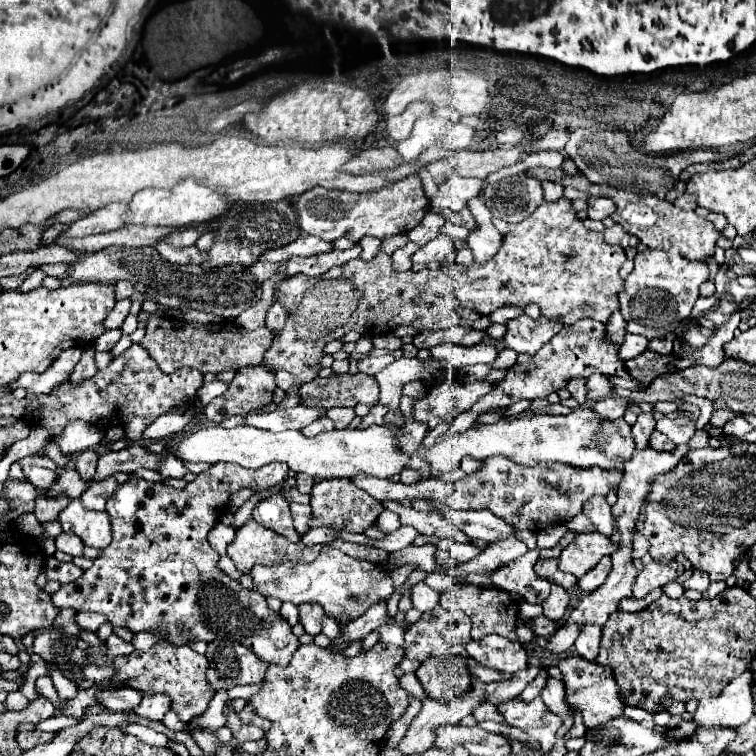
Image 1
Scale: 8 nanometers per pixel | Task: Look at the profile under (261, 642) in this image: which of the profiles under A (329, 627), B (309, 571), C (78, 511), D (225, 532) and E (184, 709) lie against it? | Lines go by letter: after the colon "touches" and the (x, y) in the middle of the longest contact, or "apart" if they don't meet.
A: apart
B: touches (260, 592)
C: touches (111, 529)
D: touches (209, 541)
E: touches (173, 644)

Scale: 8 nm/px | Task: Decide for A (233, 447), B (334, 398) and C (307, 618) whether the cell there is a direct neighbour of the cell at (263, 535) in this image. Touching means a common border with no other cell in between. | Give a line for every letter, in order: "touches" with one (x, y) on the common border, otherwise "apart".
A: apart
B: apart
C: apart

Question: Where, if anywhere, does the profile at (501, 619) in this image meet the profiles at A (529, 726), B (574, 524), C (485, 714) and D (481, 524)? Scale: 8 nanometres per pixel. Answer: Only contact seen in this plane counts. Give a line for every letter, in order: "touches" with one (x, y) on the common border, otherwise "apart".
A: apart
B: apart
C: apart
D: apart

